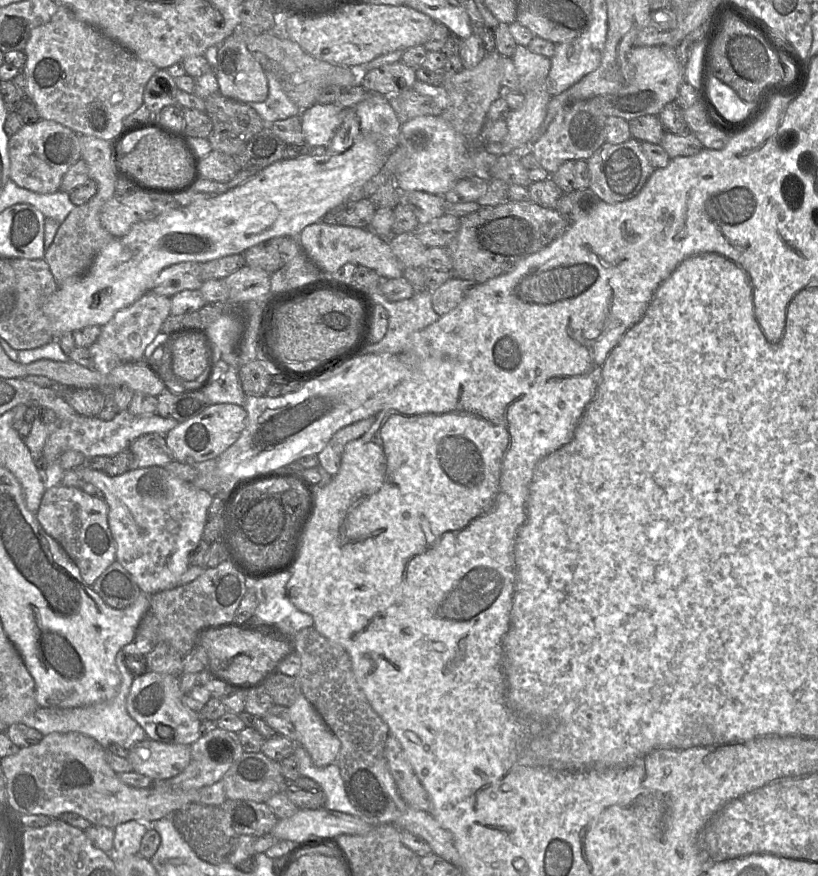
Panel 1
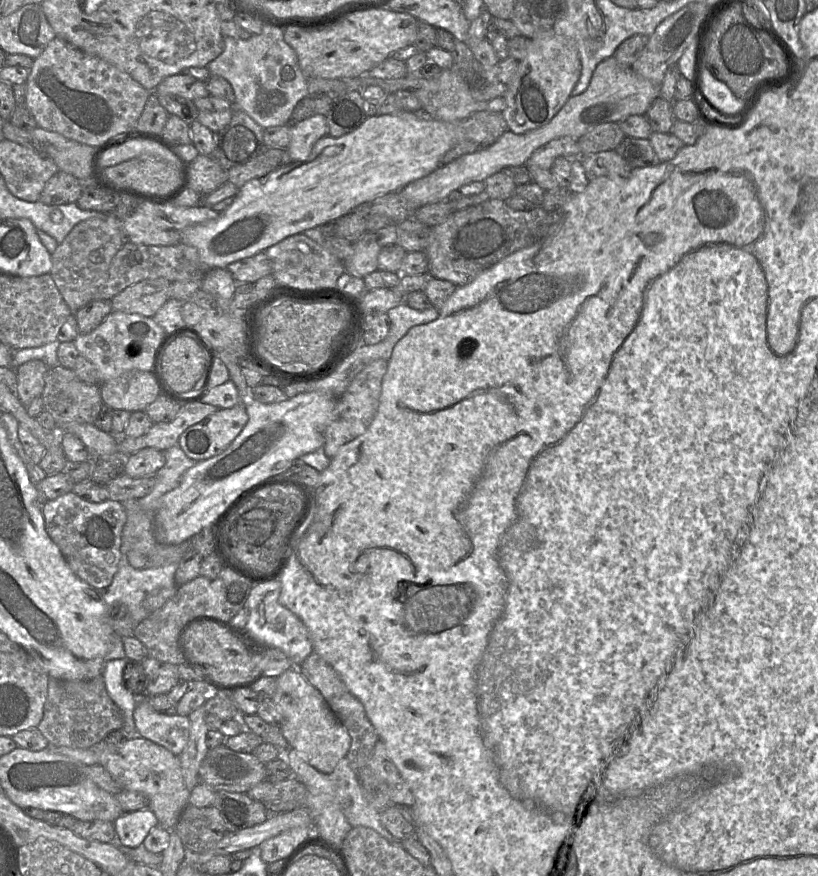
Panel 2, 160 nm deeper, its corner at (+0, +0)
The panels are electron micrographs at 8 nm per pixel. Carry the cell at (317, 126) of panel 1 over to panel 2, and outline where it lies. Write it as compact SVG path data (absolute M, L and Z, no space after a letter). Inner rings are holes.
M314 114L291 125L291 139L287 147L289 162L305 160L314 146L328 134L327 118L323 114Z

